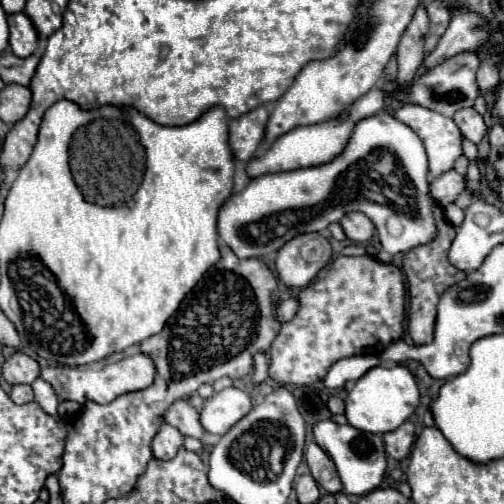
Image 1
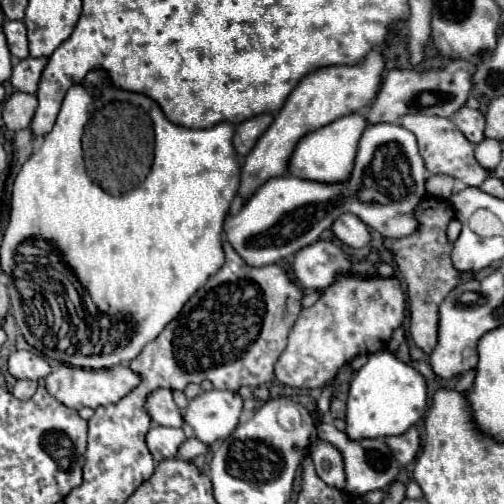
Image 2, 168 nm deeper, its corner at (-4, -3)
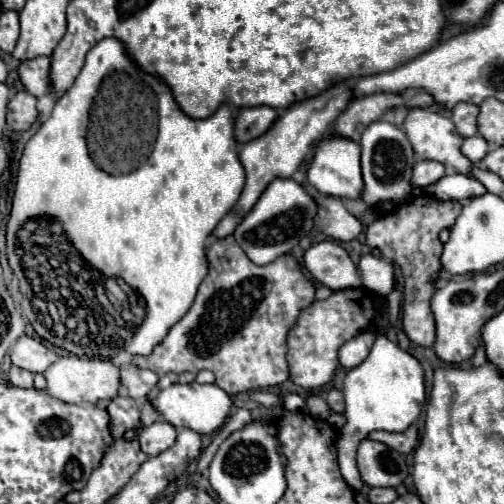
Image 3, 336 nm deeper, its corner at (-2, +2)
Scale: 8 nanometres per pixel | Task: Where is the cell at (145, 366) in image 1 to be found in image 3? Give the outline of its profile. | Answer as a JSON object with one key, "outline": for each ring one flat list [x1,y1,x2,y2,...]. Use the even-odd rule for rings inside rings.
{"outline":[[53,346,53,350,58,355,58,359,54,365,50,365,44,373,48,385,48,393,52,393,52,397,64,401,64,403,96,403,100,399,114,399,118,395,120,389,120,369,108,361,100,357,76,357,76,355]]}

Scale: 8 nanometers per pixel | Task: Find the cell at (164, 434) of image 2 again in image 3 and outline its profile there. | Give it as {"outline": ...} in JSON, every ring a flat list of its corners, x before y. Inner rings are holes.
{"outline":[[154,421,152,425,144,427,138,435,138,441,140,441,140,447,142,451,148,455,148,457,154,457,162,451,166,451,168,447,174,445,176,441,176,427,168,421]]}

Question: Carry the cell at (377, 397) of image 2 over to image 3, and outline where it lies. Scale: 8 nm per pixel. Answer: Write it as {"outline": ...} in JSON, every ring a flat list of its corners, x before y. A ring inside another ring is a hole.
{"outline":[[378,331,366,361,346,373,344,397,346,397,346,411,344,411,346,425,340,429,336,439,336,459,346,483,354,491,360,491,364,483,360,481,356,459,354,459,358,443,366,439,372,431,378,431,378,429,404,431,418,419,426,403,424,369,410,353,402,351,382,331]]}

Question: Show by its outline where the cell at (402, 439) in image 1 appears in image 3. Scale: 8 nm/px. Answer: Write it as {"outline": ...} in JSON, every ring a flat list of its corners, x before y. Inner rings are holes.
{"outline":[[410,425,406,431,402,433,388,433,388,431,376,431,370,433,370,439,380,441,384,445,388,445,390,449,396,449,402,455,408,455,410,451,414,451,414,447,418,445,418,429,416,425]]}

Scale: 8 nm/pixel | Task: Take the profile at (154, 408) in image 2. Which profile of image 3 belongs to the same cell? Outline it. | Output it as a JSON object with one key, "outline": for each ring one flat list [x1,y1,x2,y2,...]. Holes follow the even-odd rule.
{"outline":[[128,365,126,369,120,367,122,371,122,385,126,385,128,395,136,401,144,401,144,397,150,393,150,389,158,383,158,375,148,369,138,369,134,365]]}

